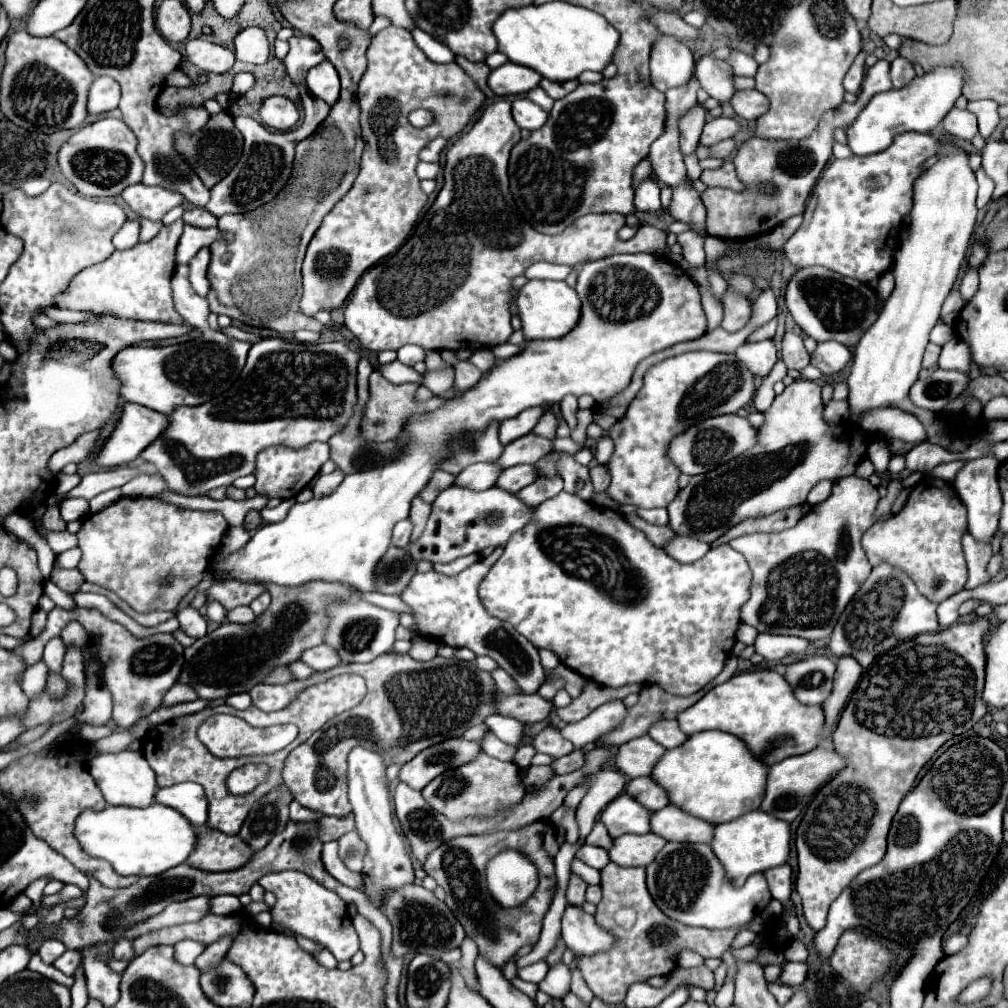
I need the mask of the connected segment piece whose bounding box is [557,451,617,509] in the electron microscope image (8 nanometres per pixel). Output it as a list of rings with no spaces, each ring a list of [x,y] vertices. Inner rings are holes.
[[[565,451],[559,453],[557,471],[565,481],[565,491],[567,493],[579,495],[585,501],[593,499],[595,505],[605,503],[605,507],[617,509],[617,501],[613,501],[607,493],[595,493],[593,491],[593,483],[591,483],[591,477],[589,477],[589,467],[579,465],[571,453],[565,453]]]

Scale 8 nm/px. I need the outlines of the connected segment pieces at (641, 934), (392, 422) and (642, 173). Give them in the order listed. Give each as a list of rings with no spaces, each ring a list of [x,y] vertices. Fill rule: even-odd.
[[[609,863],[607,867],[601,869],[601,889],[603,889],[603,899],[597,905],[597,913],[595,919],[597,923],[601,923],[605,929],[615,931],[617,935],[617,945],[607,951],[605,955],[593,955],[593,957],[583,957],[577,961],[577,969],[581,971],[587,987],[607,1005],[617,1005],[623,1003],[627,989],[637,983],[637,981],[645,981],[653,975],[667,975],[673,967],[675,967],[675,959],[677,959],[677,951],[679,949],[693,949],[695,953],[699,953],[701,957],[721,957],[729,947],[731,941],[735,939],[737,931],[735,929],[699,929],[699,927],[689,927],[689,925],[681,925],[673,919],[669,919],[651,899],[647,887],[645,887],[645,869],[643,867],[617,867],[615,863]]]
[[[379,371],[371,373],[369,379],[369,401],[365,405],[363,411],[363,419],[361,419],[361,435],[365,439],[371,441],[389,441],[395,439],[401,433],[401,427],[405,423],[405,419],[413,413],[425,413],[425,411],[433,411],[437,409],[441,403],[445,403],[443,397],[433,397],[425,403],[415,401],[415,391],[417,391],[417,383],[401,383],[401,385],[393,385],[387,379],[381,377]]]
[[[651,159],[642,160],[633,171],[633,188],[636,189],[643,179],[647,179],[652,174]]]

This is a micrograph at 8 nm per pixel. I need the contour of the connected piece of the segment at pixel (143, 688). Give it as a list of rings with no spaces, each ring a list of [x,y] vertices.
[[[55,607],[47,617],[47,625],[45,625],[43,633],[39,633],[35,639],[27,641],[23,647],[15,649],[25,659],[25,665],[37,663],[43,655],[45,643],[51,637],[57,637],[71,619],[81,621],[87,631],[99,633],[99,637],[101,637],[99,659],[105,665],[105,669],[103,669],[105,683],[107,683],[109,691],[113,693],[113,721],[119,727],[131,727],[141,717],[141,709],[139,709],[141,703],[147,705],[145,713],[151,713],[157,705],[163,703],[163,695],[177,683],[177,679],[181,675],[181,669],[183,669],[181,665],[185,663],[183,645],[175,639],[173,633],[155,633],[155,635],[139,639],[139,637],[131,635],[123,625],[105,619],[99,611],[93,611],[93,609],[65,611],[65,609]]]

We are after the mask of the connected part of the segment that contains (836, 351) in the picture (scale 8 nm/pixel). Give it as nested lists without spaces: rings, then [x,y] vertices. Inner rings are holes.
[[[835,341],[817,343],[817,349],[811,353],[811,365],[815,365],[825,375],[839,373],[849,359],[851,359],[851,351]]]

